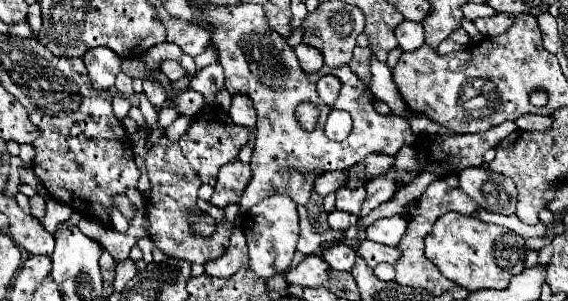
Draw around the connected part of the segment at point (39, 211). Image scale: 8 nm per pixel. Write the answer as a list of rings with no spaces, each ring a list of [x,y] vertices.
[[[36,194],[29,200],[31,215],[41,220],[45,216],[46,199]]]

